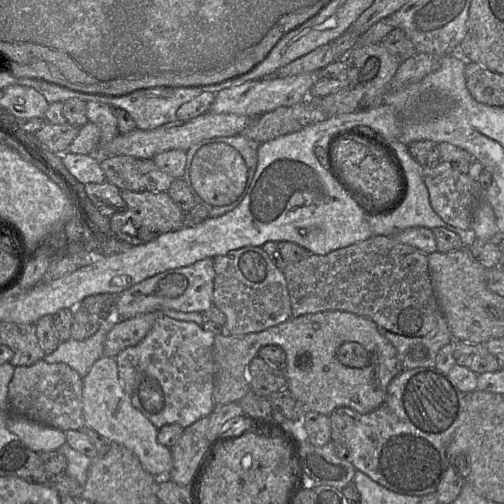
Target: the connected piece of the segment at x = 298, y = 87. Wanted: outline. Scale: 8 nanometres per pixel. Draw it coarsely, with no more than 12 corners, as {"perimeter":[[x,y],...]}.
{"perimeter":[[312,73],[218,92],[209,112],[257,118],[309,96]]}

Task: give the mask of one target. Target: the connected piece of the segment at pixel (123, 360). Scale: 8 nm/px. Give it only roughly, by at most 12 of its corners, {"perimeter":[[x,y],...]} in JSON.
{"perimeter":[[159,317],[115,358],[156,428],[210,416],[215,335]]}

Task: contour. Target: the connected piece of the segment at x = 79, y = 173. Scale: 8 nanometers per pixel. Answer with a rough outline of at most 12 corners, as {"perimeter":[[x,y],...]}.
{"perimeter":[[65,152],[62,161],[80,183],[106,181],[95,154]]}

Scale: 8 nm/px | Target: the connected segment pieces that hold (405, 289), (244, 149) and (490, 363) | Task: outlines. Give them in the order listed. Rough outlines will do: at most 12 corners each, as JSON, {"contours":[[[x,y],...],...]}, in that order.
{"contours":[[[371,236],[287,262],[292,317],[368,318],[404,370],[454,340],[427,255]],[[239,134],[187,150],[186,182],[210,217],[244,199],[259,145]],[[454,341],[457,365],[477,375],[500,370],[484,344]]]}

